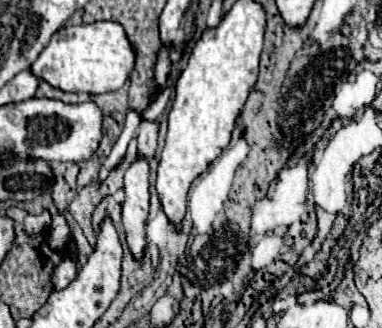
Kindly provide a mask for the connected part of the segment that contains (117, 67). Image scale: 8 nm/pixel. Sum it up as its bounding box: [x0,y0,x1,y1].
[31,22,135,94]

